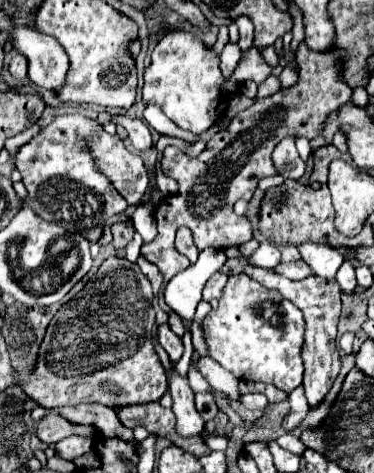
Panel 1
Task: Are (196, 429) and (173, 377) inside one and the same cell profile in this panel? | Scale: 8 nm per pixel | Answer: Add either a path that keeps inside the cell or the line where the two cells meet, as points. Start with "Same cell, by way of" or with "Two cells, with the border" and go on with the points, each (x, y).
Same cell, by way of (185, 419), (184, 390)

